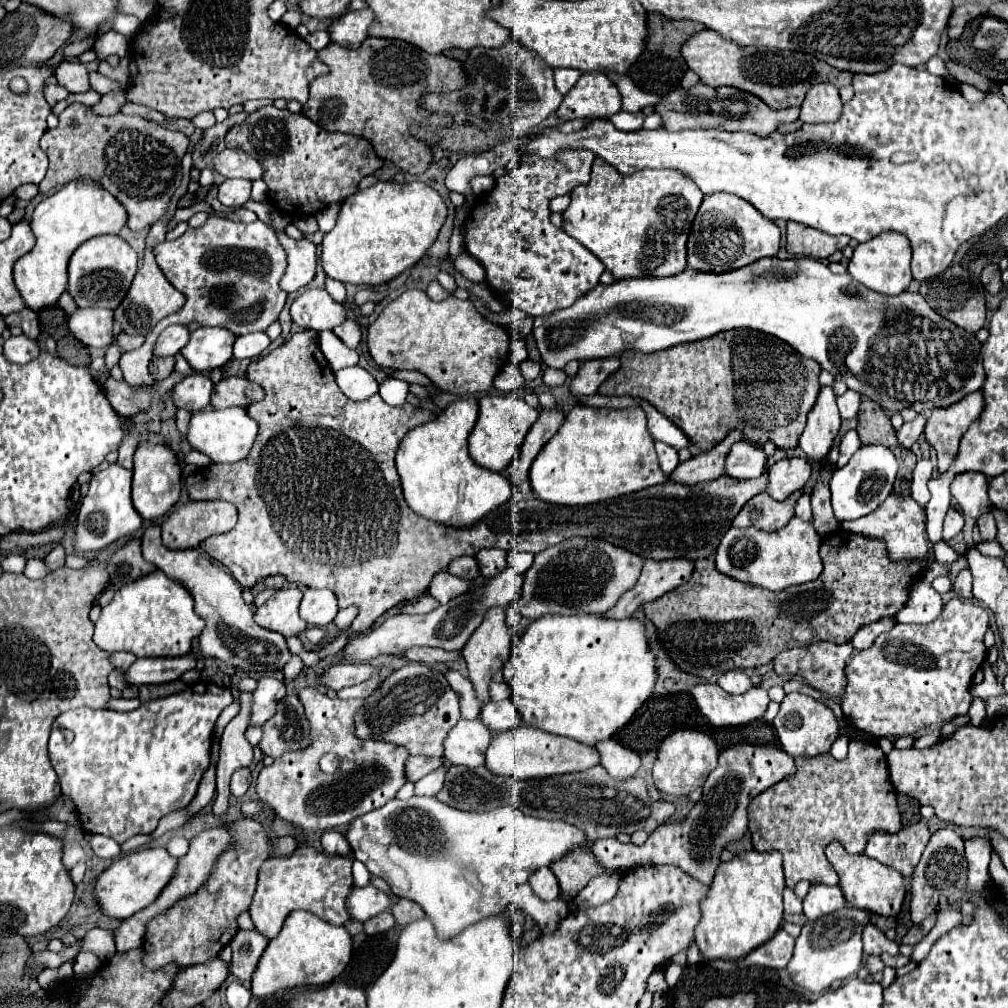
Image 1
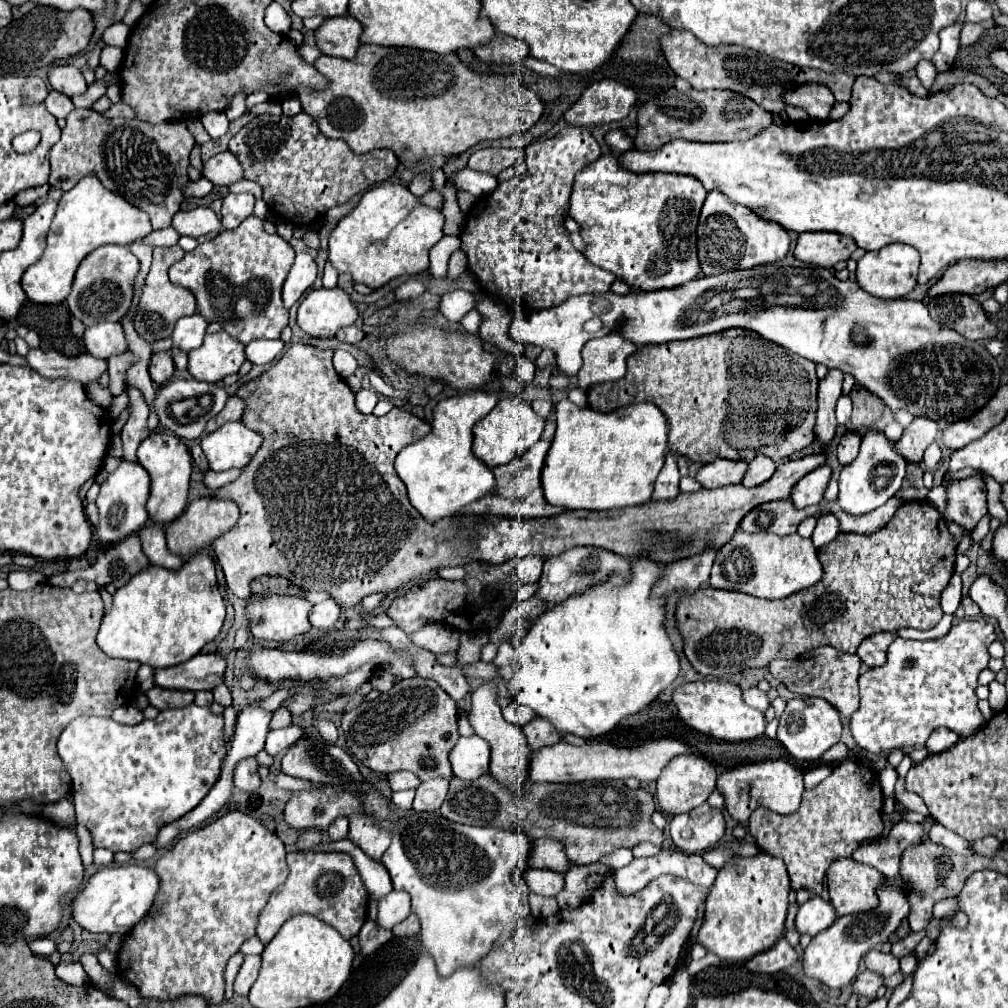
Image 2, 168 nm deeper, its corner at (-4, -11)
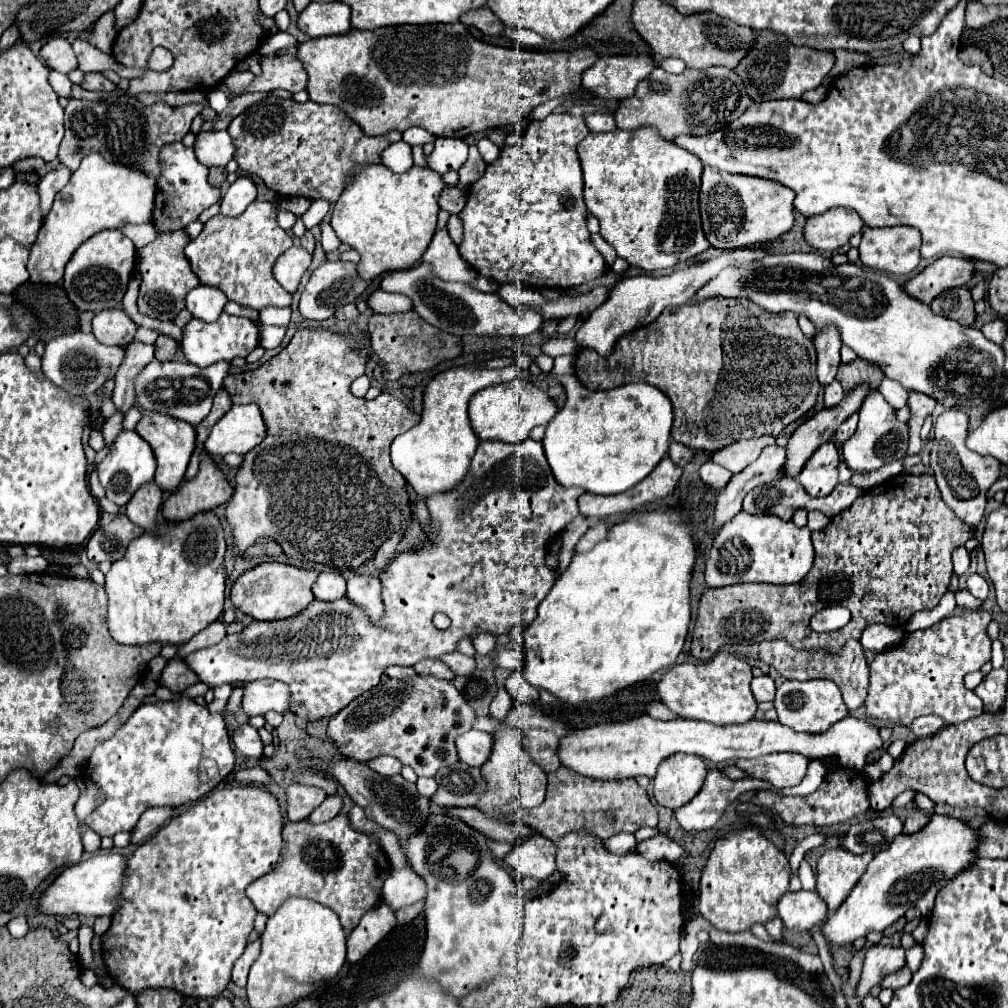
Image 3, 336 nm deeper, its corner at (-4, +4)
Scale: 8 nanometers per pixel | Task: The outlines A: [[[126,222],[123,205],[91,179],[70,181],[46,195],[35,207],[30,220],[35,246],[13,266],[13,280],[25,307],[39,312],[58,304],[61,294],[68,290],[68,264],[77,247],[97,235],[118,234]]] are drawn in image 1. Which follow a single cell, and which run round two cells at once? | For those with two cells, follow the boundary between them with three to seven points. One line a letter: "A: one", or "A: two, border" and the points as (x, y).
A: one

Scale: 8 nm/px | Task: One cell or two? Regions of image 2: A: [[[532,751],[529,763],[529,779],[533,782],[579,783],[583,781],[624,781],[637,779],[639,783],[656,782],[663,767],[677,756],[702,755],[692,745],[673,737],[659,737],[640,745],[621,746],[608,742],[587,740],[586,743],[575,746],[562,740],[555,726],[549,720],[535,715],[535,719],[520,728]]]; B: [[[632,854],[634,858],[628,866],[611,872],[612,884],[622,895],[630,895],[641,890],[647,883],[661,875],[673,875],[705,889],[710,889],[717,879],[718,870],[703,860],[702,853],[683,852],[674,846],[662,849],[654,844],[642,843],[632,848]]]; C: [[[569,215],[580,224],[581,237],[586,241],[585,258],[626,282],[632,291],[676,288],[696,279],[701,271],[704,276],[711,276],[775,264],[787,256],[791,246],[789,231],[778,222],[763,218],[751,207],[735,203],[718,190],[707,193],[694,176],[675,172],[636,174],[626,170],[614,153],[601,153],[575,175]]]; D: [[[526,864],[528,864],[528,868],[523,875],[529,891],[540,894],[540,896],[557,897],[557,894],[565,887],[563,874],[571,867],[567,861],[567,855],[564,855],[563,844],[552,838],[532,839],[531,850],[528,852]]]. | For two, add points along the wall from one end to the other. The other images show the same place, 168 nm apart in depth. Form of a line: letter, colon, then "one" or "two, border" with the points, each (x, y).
A: two, border (562, 740), (547, 745), (532, 752)
B: two, border (662, 849), (649, 856), (634, 857)
C: two, border (707, 193), (699, 209), (695, 228), (697, 258), (701, 270)
D: two, border (528, 867), (546, 867), (563, 873)

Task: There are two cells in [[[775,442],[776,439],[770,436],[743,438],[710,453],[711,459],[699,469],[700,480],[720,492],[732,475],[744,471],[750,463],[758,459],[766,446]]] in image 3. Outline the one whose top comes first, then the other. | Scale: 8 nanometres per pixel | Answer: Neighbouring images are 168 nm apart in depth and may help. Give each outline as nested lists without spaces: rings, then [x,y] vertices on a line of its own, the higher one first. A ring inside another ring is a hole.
[[[770,436],[743,438],[731,443],[719,451],[710,453],[711,461],[725,467],[732,474],[741,473],[750,463],[757,460],[766,446],[775,444],[776,439]]]
[[[709,460],[705,462],[699,469],[700,480],[704,484],[708,484],[714,490],[720,492],[731,480],[732,474],[731,471],[713,463]]]

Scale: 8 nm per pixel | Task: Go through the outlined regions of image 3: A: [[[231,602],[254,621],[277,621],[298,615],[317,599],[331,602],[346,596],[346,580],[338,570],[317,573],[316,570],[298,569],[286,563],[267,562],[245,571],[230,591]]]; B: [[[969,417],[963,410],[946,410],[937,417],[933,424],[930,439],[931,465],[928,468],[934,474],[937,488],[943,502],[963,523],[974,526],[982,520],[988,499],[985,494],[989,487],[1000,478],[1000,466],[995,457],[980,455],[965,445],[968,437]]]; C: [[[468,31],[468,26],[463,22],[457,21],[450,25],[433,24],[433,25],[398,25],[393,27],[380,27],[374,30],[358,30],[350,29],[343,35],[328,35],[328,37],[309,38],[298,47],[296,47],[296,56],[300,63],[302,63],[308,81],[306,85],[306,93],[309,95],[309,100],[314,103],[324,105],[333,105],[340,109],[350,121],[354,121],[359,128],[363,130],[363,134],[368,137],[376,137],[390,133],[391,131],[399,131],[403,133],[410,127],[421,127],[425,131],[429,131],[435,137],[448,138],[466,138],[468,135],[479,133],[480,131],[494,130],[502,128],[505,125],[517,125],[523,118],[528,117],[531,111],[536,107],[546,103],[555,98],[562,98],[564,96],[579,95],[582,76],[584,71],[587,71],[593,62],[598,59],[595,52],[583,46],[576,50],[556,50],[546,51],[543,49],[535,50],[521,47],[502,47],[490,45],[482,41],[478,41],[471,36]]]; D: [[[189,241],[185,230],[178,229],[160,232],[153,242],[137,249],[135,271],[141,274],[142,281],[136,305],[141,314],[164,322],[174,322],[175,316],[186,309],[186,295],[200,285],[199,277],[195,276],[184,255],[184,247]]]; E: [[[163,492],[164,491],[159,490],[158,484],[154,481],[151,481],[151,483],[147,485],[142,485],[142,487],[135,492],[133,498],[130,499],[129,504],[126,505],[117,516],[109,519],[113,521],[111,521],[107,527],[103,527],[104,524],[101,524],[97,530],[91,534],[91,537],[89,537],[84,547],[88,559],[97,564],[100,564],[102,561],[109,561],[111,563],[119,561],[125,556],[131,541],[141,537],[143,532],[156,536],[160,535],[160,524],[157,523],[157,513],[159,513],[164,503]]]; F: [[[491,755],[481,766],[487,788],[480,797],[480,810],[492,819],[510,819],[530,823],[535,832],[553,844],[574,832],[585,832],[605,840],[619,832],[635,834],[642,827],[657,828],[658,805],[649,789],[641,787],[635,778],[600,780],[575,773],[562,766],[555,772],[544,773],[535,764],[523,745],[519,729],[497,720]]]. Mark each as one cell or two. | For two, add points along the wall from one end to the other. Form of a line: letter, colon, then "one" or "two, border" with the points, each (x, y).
A: two, border (318, 573), (311, 585), (311, 591), (315, 598)
B: one
C: one
D: one
E: two, border (122, 510), (133, 522), (144, 531)
F: two, border (546, 774), (544, 798), (536, 806), (511, 811), (507, 818)

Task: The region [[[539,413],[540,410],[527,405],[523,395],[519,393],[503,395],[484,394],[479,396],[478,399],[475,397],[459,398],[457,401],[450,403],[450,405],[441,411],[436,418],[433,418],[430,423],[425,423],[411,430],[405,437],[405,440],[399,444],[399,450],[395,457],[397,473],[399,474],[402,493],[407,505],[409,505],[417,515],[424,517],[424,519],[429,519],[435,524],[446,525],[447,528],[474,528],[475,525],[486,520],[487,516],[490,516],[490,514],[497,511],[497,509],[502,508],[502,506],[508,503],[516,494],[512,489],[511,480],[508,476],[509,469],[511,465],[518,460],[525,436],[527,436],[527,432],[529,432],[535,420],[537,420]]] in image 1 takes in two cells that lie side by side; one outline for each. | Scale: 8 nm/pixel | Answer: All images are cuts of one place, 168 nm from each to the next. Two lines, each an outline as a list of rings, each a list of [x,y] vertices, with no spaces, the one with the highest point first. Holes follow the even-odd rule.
[[[519,393],[479,396],[477,421],[468,438],[471,459],[480,467],[508,476],[511,465],[518,460],[525,436],[539,413],[540,410],[527,405],[523,395]]]
[[[459,398],[430,423],[411,430],[395,457],[405,501],[417,515],[447,528],[474,528],[515,496],[509,476],[491,472],[471,459],[468,438],[478,417],[478,399]]]

